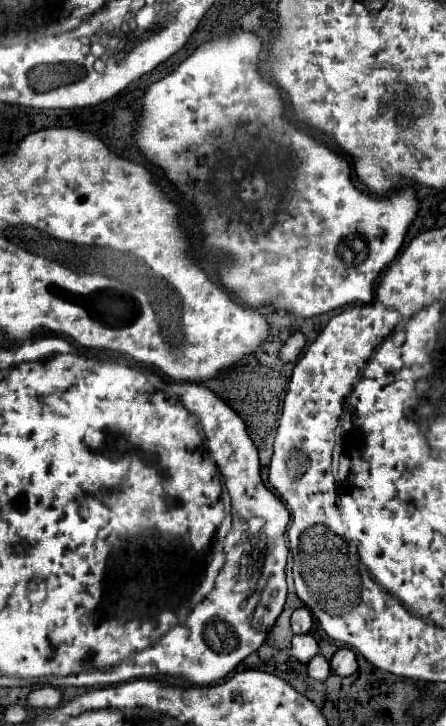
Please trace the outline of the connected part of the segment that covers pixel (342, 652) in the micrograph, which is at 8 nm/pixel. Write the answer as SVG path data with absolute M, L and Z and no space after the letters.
M339 649L331 659L331 669L333 669L333 673L337 673L341 677L353 675L357 671L355 653L351 649Z

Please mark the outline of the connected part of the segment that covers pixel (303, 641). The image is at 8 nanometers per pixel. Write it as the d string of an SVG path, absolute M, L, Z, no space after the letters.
M309 633L307 635L295 635L291 653L297 661L309 663L315 657L315 653L319 653L319 647L317 647L317 641L313 639L313 635L309 635Z

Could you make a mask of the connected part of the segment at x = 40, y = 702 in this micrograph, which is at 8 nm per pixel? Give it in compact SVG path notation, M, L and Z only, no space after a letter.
M39 687L27 695L27 703L31 707L41 707L41 709L57 707L59 701L61 701L61 693L55 687Z

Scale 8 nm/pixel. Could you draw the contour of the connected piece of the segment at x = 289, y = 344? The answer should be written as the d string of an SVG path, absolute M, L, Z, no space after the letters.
M293 333L285 343L283 343L283 347L281 347L281 351L279 351L279 355L281 355L281 361L283 363L293 363L293 361L297 361L297 357L301 355L301 351L303 351L303 347L305 347L305 335L303 333Z

